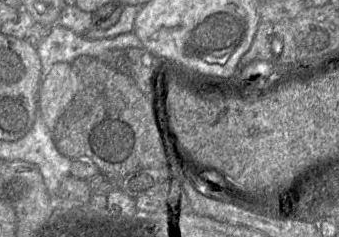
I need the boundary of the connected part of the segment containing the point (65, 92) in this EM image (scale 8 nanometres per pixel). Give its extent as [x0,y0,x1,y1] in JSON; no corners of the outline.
[38,62,77,131]

